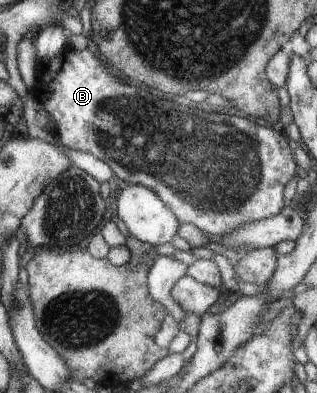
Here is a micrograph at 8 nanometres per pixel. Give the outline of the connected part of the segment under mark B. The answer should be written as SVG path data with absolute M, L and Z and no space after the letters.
M65 49L56 60L50 60L47 68L37 71L38 82L32 91L42 108L52 114L50 118L56 120L60 142L66 148L92 154L106 162L114 175L128 185L153 189L182 223L194 224L202 232L219 238L254 220L281 215L284 211L284 188L300 166L294 162L286 136L274 128L264 128L250 118L222 112L208 114L170 100L160 100L146 88L120 80L88 49Z

